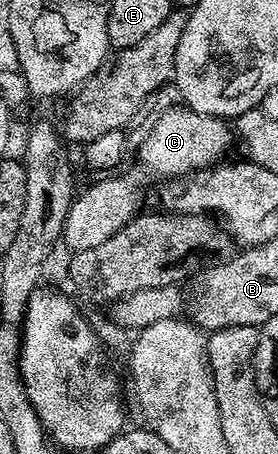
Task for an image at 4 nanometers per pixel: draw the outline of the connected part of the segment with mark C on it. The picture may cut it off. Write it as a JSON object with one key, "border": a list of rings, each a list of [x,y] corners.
{"border":[[[177,104],[165,110],[149,126],[149,134],[143,144],[136,147],[137,171],[134,174],[105,176],[102,182],[89,186],[74,197],[65,221],[64,245],[76,252],[95,248],[111,240],[119,228],[123,228],[137,217],[141,206],[141,190],[137,182],[144,178],[161,178],[160,180],[177,180],[195,170],[208,170],[226,157],[229,145],[234,145],[235,130],[226,119],[213,115],[200,115],[184,104]]]}

